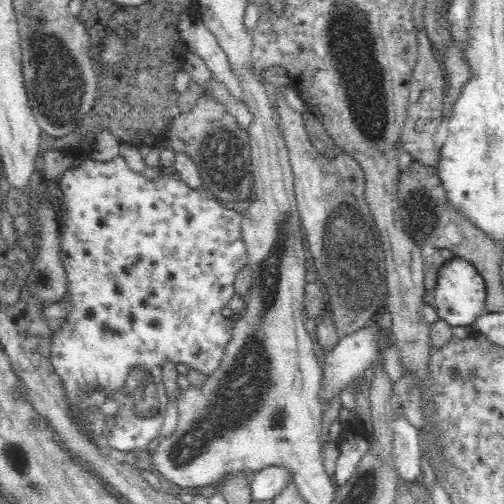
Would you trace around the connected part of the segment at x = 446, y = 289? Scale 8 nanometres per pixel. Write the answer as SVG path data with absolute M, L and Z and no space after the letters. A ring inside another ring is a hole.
M454 256L439 269L434 290L438 317L451 328L472 325L485 313L486 285L476 267L462 257Z

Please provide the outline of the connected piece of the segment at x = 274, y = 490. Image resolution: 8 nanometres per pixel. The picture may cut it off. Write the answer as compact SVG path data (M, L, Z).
M268 466L254 474L251 485L251 497L256 502L273 500L282 492L285 484L292 481L292 476L287 468L282 466Z

